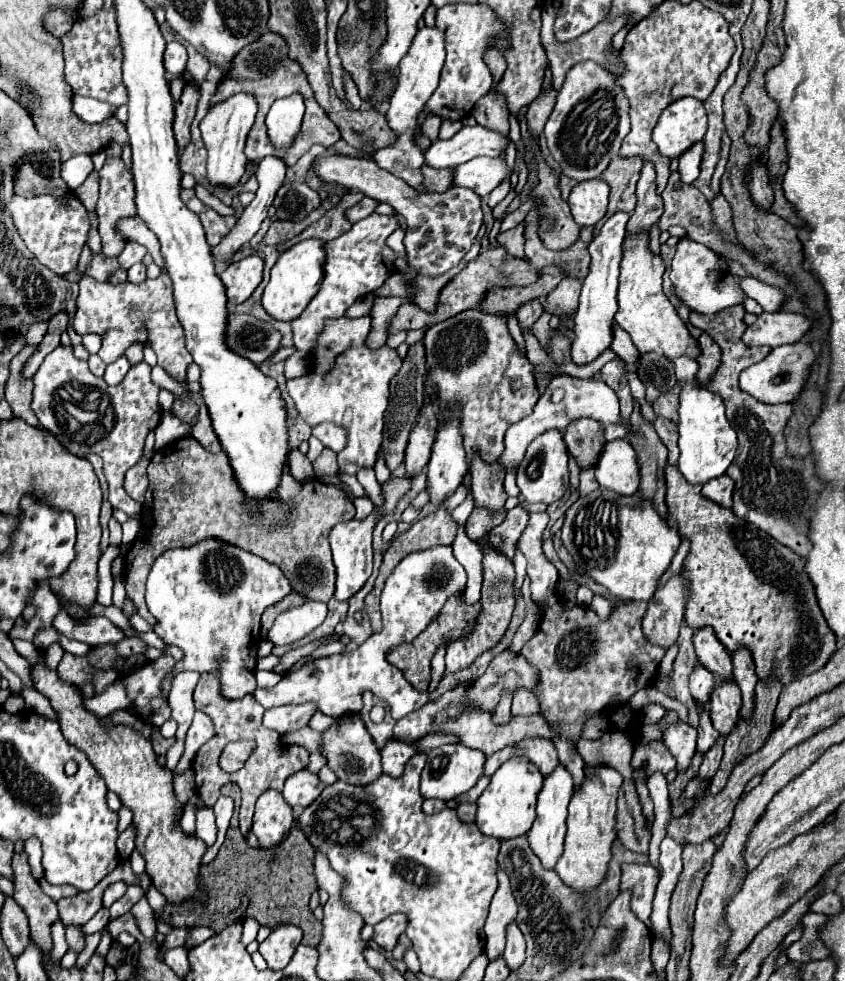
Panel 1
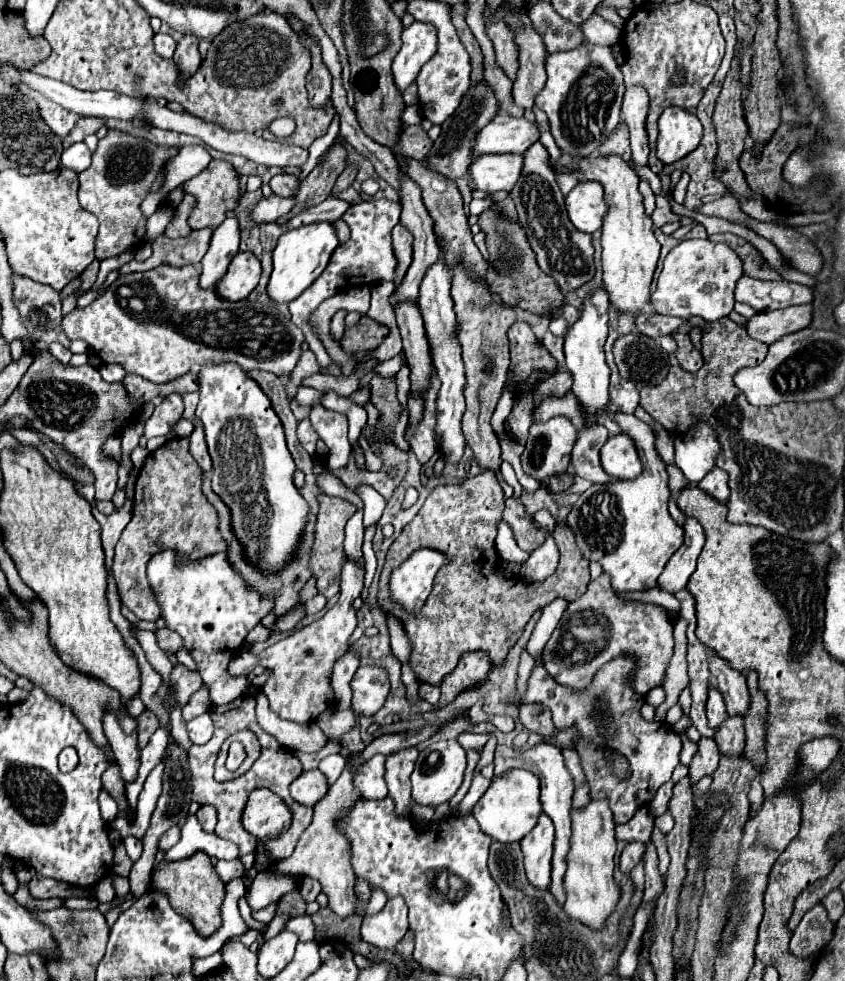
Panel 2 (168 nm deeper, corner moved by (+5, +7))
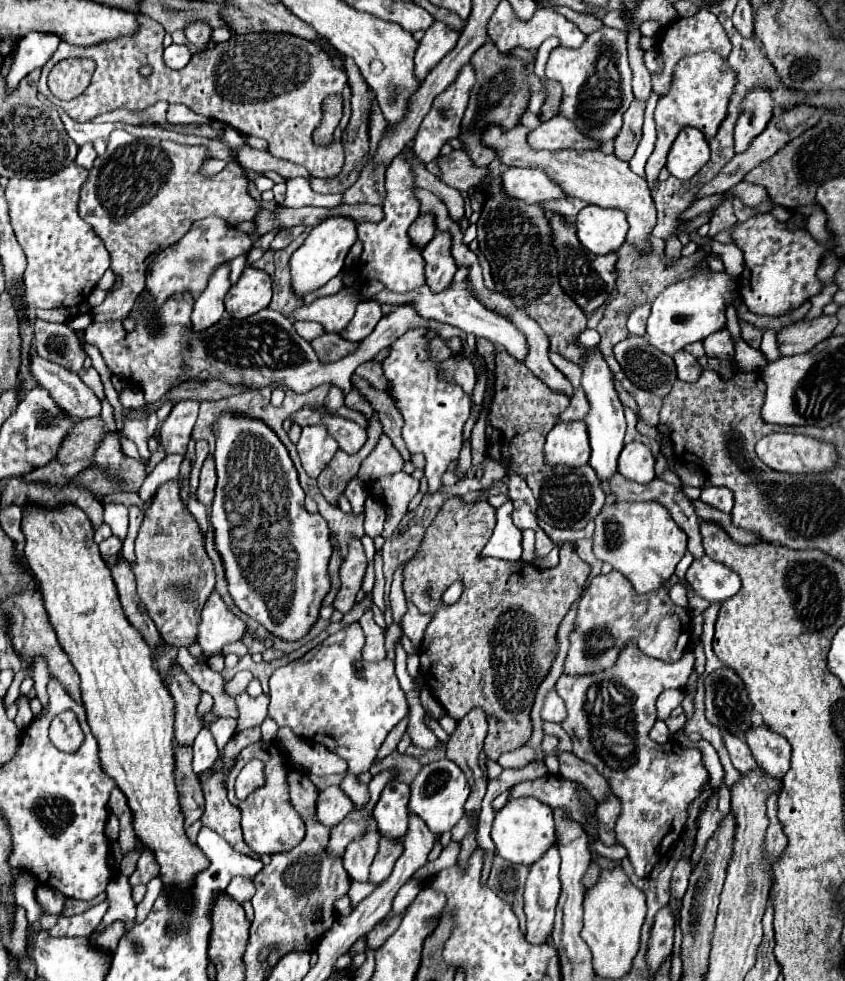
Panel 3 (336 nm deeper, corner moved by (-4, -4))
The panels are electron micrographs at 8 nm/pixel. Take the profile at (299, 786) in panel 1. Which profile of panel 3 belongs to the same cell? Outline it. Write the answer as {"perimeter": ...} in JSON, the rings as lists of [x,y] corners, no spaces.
{"perimeter":[[[332,785],[318,793],[316,817],[326,827],[332,827],[332,825],[340,823],[340,819],[344,819],[344,815],[348,815],[348,811],[352,811],[352,807],[354,807],[354,803],[348,799],[348,795],[344,795],[340,787]]]}

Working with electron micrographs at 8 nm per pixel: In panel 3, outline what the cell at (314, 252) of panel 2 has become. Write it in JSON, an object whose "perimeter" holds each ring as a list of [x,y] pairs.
{"perimeter":[[[332,217],[316,225],[306,241],[292,253],[290,257],[290,275],[292,275],[292,293],[296,297],[304,297],[306,293],[312,293],[320,289],[324,283],[328,283],[332,277],[336,277],[344,269],[344,259],[350,247],[356,241],[356,223],[346,217]]]}

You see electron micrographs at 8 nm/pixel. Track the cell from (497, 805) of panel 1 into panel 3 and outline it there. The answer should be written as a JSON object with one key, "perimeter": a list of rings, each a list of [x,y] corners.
{"perimeter":[[[536,797],[510,799],[494,817],[492,823],[492,841],[496,845],[496,853],[512,863],[532,865],[548,847],[554,843],[554,819],[552,807],[538,801]]]}

